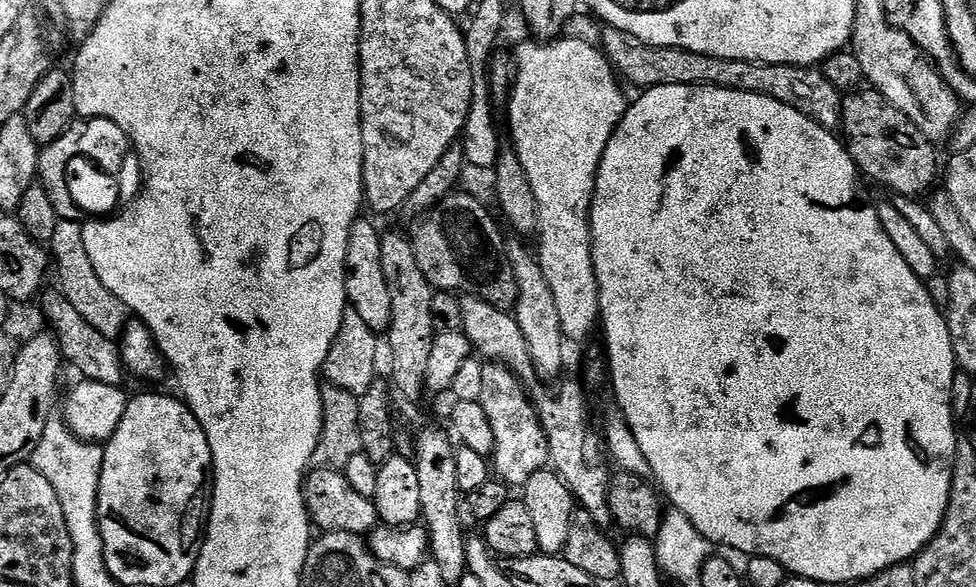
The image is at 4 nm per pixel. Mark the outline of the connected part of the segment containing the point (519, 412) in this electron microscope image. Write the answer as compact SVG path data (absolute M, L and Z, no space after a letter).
M485 372L482 376L481 393L477 402L479 403L489 422L489 435L494 442L494 460L492 466L496 475L505 485L514 488L519 487L522 482L520 478L520 452L526 452L529 448L547 447L545 431L542 430L540 419L536 408L533 406L527 391L520 384L515 375L509 372L492 374Z

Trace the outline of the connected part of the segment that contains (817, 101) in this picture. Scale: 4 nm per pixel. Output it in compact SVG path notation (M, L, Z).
M605 27L603 31L598 44L604 55L625 81L628 79L630 83L637 84L637 89L640 90L657 88L660 84L713 84L719 88L769 96L778 102L794 106L794 110L807 116L814 110L822 112L824 104L828 106L832 104L832 100L842 99L841 89L836 89L831 78L826 73L819 72L821 69L816 66L767 64L701 56L699 52L689 52L687 48L655 48L641 44L638 38L634 38L634 34L626 34L626 30Z

